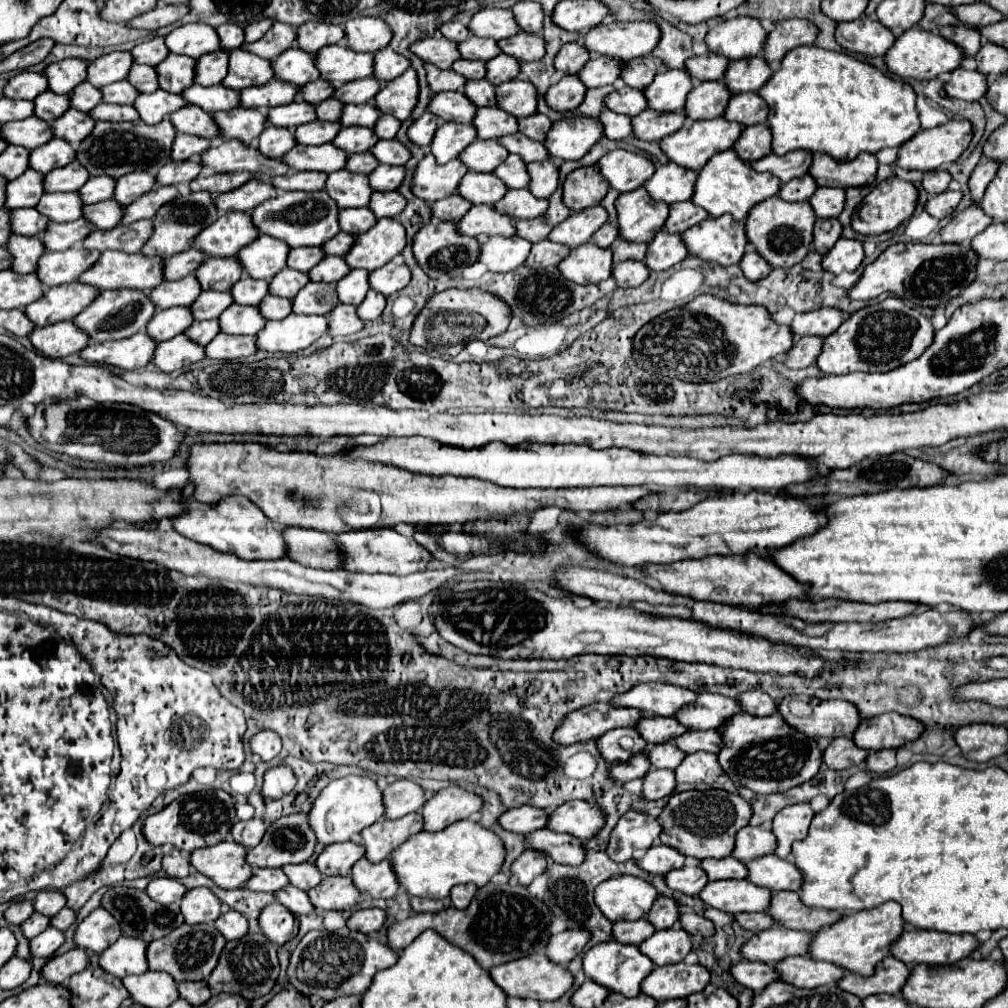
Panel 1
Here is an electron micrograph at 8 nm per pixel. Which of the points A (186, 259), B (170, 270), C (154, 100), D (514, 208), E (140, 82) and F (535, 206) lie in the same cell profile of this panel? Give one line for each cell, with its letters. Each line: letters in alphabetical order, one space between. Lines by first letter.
A B
C
D F
E

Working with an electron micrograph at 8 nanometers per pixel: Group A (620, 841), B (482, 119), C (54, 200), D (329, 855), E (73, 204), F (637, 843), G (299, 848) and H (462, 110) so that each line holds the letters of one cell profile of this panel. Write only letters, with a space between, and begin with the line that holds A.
A F
B
C E
D
G
H

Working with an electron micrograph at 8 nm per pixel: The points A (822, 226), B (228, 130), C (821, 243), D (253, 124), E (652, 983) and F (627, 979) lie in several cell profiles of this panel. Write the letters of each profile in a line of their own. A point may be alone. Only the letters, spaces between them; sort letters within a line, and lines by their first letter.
A C
B D
E
F

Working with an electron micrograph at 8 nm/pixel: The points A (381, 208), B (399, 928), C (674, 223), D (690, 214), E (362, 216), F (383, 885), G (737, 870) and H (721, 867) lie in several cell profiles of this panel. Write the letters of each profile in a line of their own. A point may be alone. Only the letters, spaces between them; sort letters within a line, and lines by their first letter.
A
B
C D
E
F
G H

